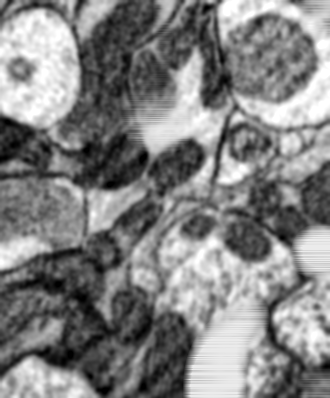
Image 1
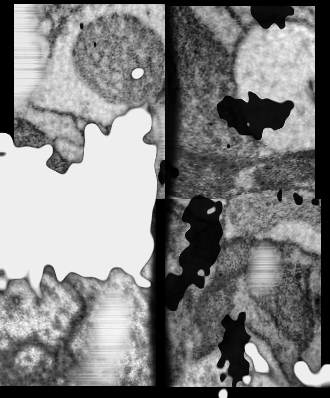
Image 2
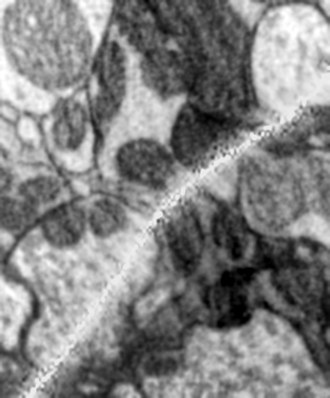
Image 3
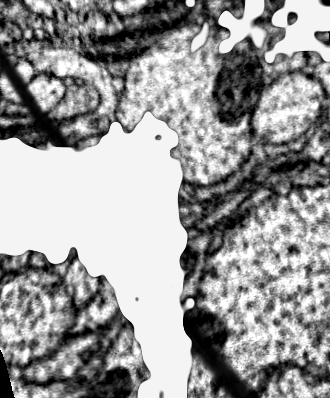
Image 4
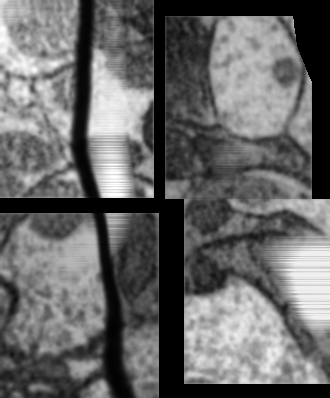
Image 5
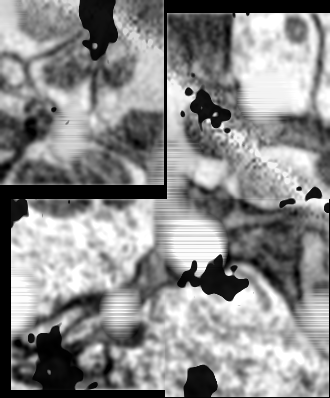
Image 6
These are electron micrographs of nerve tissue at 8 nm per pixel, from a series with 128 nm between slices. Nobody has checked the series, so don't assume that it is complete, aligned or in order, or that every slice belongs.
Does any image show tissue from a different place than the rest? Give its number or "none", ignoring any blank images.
4

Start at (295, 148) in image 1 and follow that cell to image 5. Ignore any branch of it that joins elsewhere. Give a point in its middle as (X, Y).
(20, 90)

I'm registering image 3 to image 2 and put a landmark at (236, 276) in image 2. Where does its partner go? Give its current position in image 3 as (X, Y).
(260, 281)

